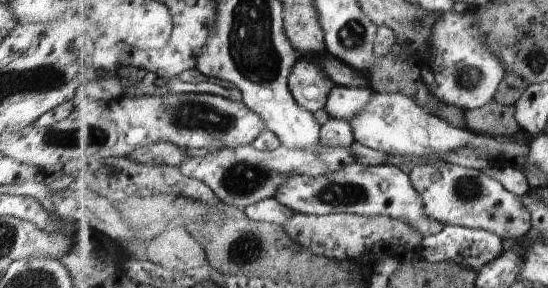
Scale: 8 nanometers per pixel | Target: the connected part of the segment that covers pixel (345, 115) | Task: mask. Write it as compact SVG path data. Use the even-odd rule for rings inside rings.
M336 85L328 96L326 111L333 119L348 122L356 112L367 106L372 99L370 87Z

